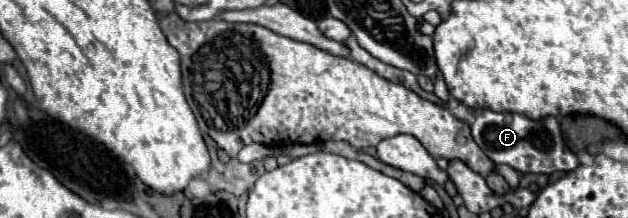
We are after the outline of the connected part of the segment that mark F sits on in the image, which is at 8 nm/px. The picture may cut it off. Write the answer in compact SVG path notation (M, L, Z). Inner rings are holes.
M484 109L472 125L472 137L494 163L506 163L520 173L550 175L554 171L572 171L578 167L576 155L564 145L560 123L550 115L540 121L532 121L518 113L496 113Z

